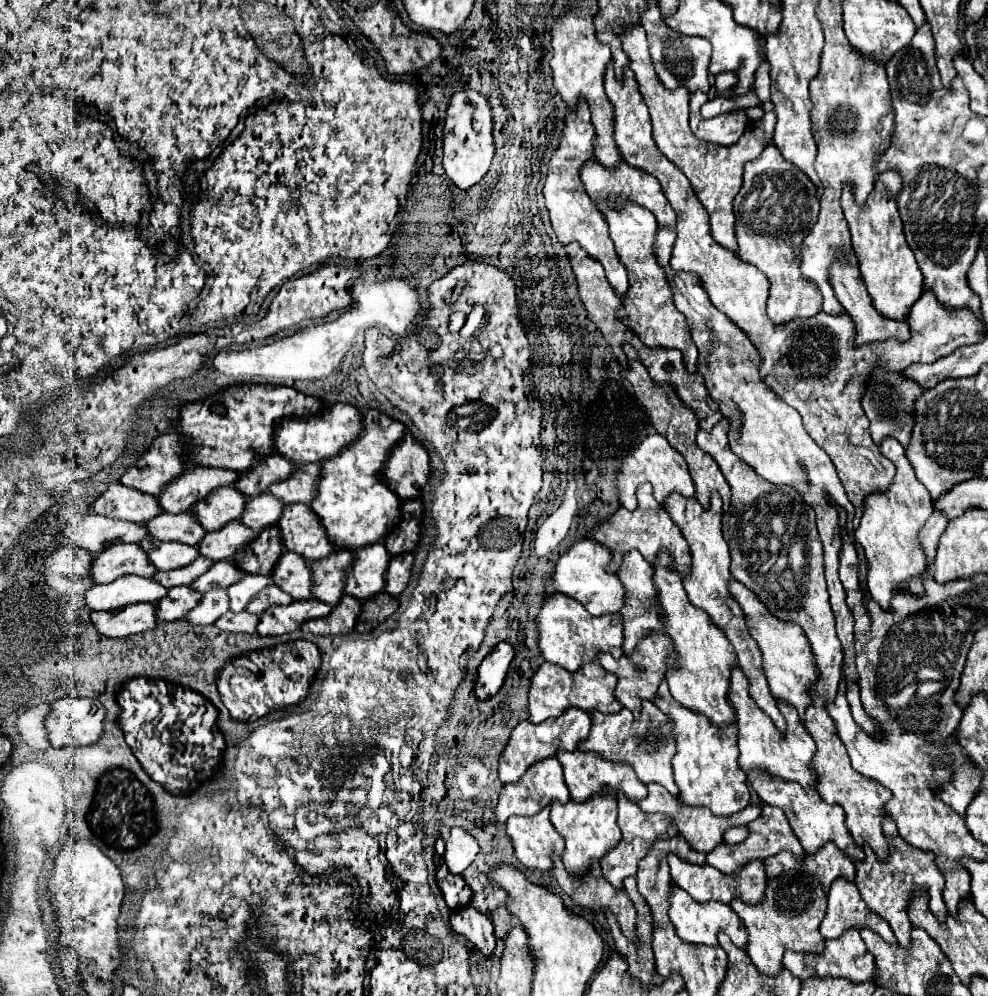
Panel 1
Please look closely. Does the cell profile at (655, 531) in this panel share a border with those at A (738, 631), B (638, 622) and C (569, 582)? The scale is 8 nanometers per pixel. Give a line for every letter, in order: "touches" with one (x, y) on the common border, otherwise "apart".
A: touches (681, 535)
B: touches (638, 552)
C: touches (609, 553)

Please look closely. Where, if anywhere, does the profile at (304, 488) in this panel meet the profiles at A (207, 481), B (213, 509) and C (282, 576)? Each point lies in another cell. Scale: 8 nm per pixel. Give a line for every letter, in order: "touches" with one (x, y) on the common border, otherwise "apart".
A: apart
B: apart
C: apart

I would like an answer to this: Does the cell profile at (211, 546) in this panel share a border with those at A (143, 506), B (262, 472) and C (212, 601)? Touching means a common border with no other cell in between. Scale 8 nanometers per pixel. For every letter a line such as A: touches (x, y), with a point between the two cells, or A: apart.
A: apart
B: apart
C: apart

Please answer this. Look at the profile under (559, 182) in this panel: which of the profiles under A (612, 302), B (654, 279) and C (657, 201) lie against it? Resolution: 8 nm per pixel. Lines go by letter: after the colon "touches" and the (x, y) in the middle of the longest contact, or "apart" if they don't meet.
A: touches (598, 262)
B: touches (614, 248)
C: touches (582, 181)

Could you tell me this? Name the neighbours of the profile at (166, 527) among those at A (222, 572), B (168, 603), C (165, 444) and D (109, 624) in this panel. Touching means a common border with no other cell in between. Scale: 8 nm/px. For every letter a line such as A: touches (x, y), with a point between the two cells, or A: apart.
A: apart
B: apart
C: apart
D: apart

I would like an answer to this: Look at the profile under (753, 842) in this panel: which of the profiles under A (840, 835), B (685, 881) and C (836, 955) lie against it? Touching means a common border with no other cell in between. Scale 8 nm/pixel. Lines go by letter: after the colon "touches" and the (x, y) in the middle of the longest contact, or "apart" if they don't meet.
A: touches (789, 824)
B: touches (736, 869)
C: apart

